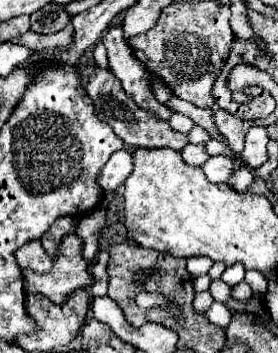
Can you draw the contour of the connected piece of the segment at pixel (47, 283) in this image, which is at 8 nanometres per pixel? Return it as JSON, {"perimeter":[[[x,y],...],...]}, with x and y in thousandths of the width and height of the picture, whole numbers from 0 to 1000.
{"perimeter":[[[245,663],[216,686],[216,714],[194,725],[194,754],[165,776],[122,776],[122,765],[79,765],[94,788],[94,833],[137,827],[180,856],[230,856],[266,822],[324,810],[331,776],[317,771],[317,742],[288,720],[288,674]]]}

